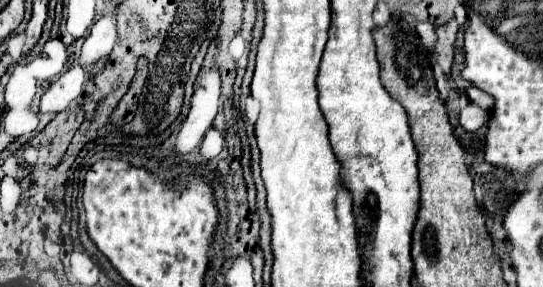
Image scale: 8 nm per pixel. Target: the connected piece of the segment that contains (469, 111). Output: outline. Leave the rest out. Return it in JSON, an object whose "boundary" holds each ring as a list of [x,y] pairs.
{"boundary":[[[468,103],[468,105],[460,111],[460,125],[462,125],[466,131],[476,131],[476,129],[480,129],[480,127],[488,121],[488,117],[490,117],[488,111],[484,111],[484,109]]]}

